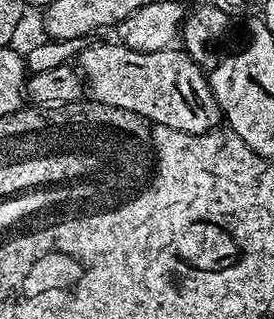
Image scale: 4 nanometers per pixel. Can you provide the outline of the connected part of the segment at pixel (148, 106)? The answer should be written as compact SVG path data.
M121 42L113 43L91 43L76 60L93 99L134 111L151 124L163 124L173 132L204 134L219 127L224 114L212 94L207 73L189 53L174 46L155 52L137 52Z

